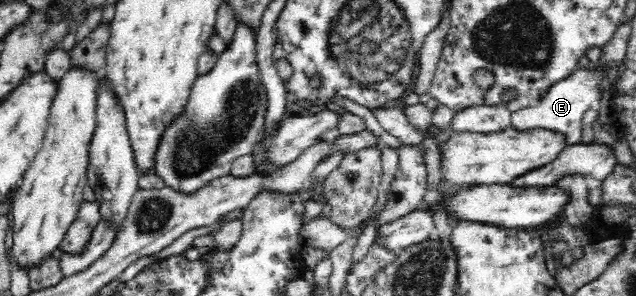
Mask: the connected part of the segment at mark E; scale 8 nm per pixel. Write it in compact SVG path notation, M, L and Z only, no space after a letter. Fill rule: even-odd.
M581 68L577 69L569 78L551 85L541 97L533 103L530 107L524 107L511 113L511 127L518 131L528 131L529 129L546 129L554 132L558 132L564 136L566 143L578 143L582 139L582 115L593 107L596 107L598 100L602 99L600 95L600 81L602 81L602 74L598 70L593 68Z

